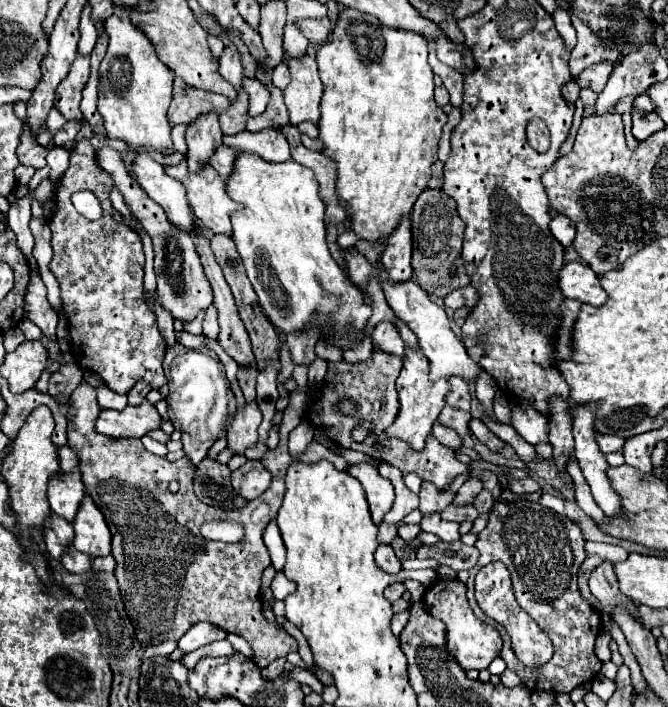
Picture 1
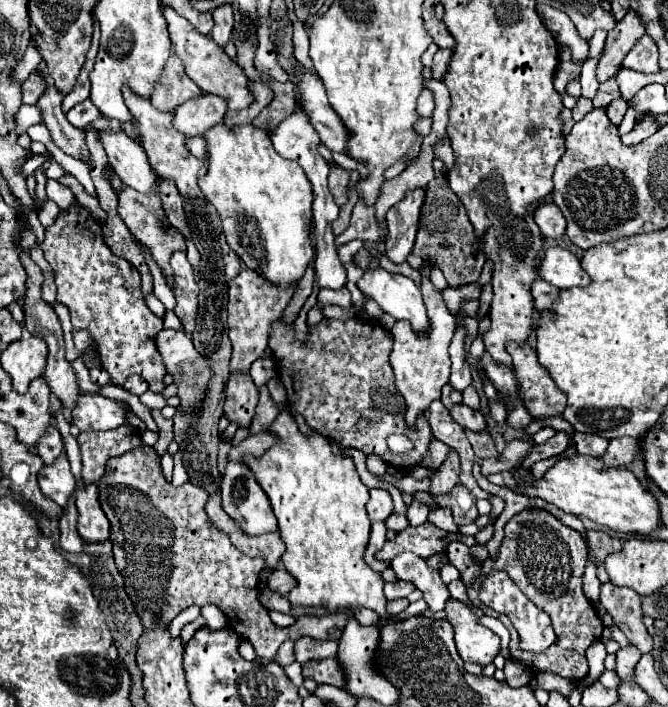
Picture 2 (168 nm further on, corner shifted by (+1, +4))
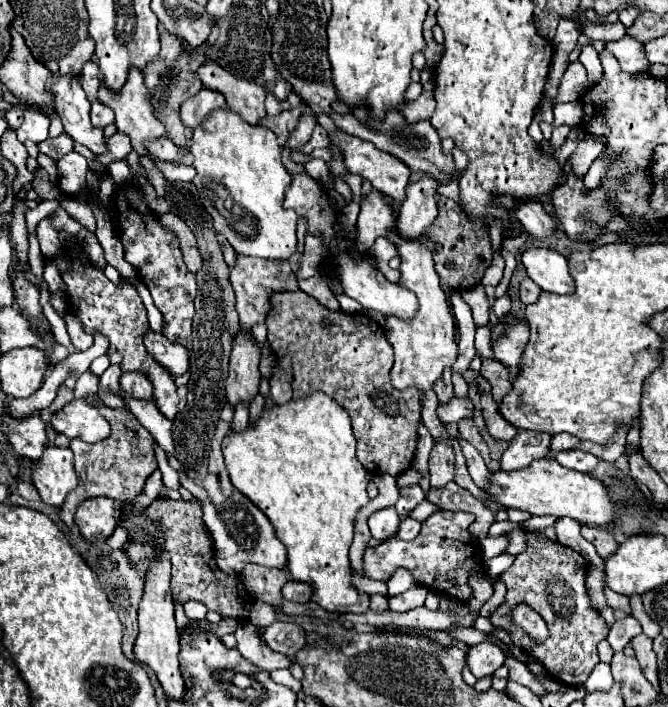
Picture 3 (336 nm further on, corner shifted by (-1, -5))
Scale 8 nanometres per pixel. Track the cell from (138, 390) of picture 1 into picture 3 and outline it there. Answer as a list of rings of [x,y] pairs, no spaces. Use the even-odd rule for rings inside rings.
[[[131,372],[121,376],[121,388],[131,396],[141,396],[141,400],[149,400],[153,396],[153,386],[141,372]]]

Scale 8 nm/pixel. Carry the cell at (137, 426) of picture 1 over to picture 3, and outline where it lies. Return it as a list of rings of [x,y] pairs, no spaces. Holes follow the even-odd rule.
[[[87,400],[69,402],[65,408],[55,412],[51,424],[57,432],[85,442],[105,440],[109,436],[109,422]]]

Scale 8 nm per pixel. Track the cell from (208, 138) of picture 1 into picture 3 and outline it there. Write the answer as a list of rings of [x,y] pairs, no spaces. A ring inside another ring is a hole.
[[[201,90],[197,96],[185,100],[181,104],[181,122],[185,124],[185,128],[193,130],[197,128],[197,124],[201,124],[201,120],[205,120],[205,116],[217,108],[225,108],[225,98],[219,92],[213,90]]]

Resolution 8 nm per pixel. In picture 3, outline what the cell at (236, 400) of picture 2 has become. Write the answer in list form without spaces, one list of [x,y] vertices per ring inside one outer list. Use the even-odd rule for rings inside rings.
[[[237,334],[229,360],[227,376],[227,402],[235,408],[239,402],[251,404],[259,394],[259,356],[261,350],[255,346],[255,340],[245,334]]]

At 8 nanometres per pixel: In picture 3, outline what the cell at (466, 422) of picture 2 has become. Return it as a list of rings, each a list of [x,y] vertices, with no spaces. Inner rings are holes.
[[[453,398],[449,404],[439,404],[439,410],[437,410],[443,424],[451,424],[451,422],[457,424],[465,418],[471,420],[473,412],[475,412],[475,408],[473,408],[473,402],[469,398],[463,398],[463,400]]]

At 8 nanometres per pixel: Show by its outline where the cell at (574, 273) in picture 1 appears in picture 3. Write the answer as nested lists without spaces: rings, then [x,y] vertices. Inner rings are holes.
[[[529,248],[523,252],[521,262],[533,282],[545,292],[573,294],[575,282],[571,280],[567,258],[557,250],[549,248]]]

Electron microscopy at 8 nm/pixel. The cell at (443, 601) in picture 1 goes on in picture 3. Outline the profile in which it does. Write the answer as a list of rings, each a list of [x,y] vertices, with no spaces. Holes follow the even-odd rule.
[[[477,644],[467,650],[467,666],[477,678],[493,674],[503,664],[503,660],[505,656],[495,644]]]

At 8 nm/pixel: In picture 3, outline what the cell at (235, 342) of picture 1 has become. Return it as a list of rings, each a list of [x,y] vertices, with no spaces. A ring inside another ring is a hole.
[[[141,158],[141,166],[145,168],[145,172],[147,172],[147,180],[153,184],[157,196],[159,196],[159,198],[165,198],[165,192],[167,192],[167,190],[165,190],[165,186],[167,186],[165,176],[157,170],[157,166],[153,164],[151,158]]]

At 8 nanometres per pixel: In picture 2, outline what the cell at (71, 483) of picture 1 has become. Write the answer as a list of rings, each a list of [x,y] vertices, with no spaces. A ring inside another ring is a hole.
[[[65,453],[39,471],[39,487],[43,487],[43,495],[55,501],[59,507],[67,507],[67,499],[71,497],[71,491],[75,491],[77,481]]]

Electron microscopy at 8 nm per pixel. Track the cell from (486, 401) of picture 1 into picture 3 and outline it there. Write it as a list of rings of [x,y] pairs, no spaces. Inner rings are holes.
[[[505,294],[505,296],[501,296],[501,298],[495,300],[493,312],[495,312],[495,316],[497,316],[499,320],[503,318],[503,314],[509,314],[509,312],[511,312],[511,300],[509,300],[509,294]]]

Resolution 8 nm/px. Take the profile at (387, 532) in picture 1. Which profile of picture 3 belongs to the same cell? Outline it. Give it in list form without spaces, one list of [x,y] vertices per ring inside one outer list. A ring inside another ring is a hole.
[[[405,518],[401,524],[399,524],[399,530],[397,530],[397,538],[401,540],[413,540],[421,530],[421,524],[413,518]]]

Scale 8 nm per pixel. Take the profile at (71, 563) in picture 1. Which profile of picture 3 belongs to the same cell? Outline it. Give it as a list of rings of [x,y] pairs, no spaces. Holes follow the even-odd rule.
[[[87,398],[91,404],[95,404],[103,416],[111,424],[111,436],[101,442],[83,442],[79,438],[73,438],[69,448],[75,454],[75,472],[79,478],[79,486],[69,492],[65,498],[65,504],[61,506],[61,520],[65,526],[75,526],[73,516],[77,506],[93,496],[109,496],[119,502],[131,502],[137,494],[141,494],[143,484],[147,476],[157,468],[155,454],[153,454],[153,436],[139,424],[139,420],[129,410],[111,410],[101,408],[101,404],[95,398]]]

